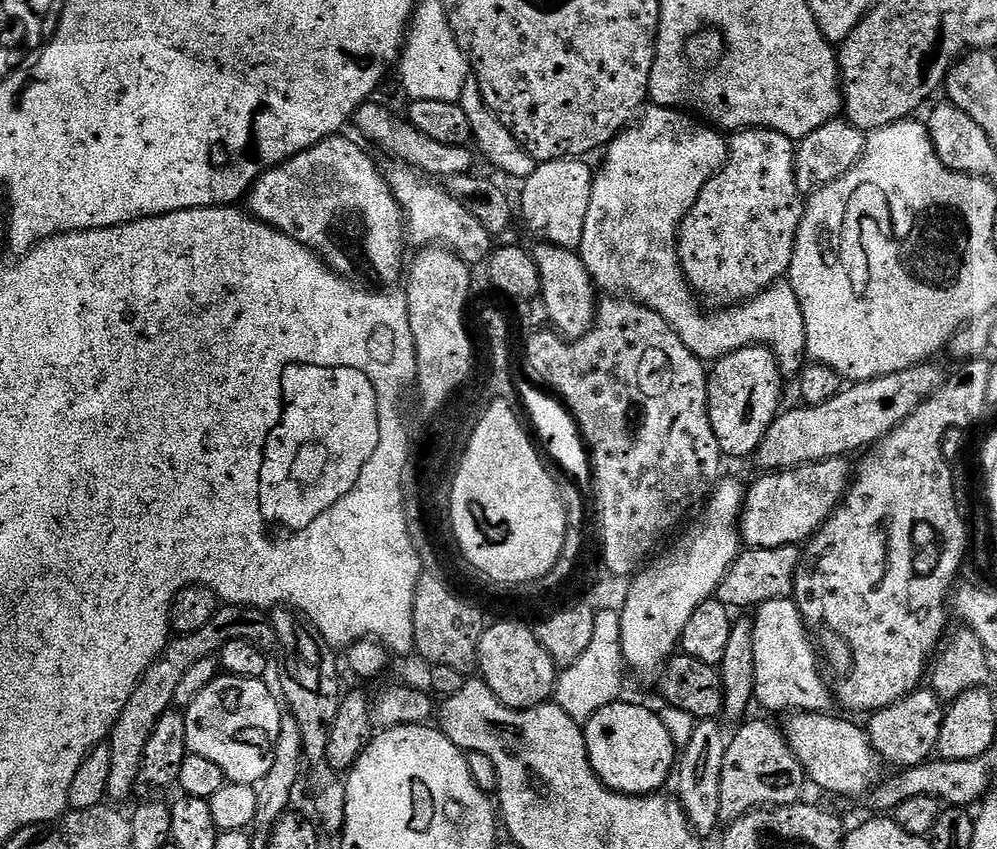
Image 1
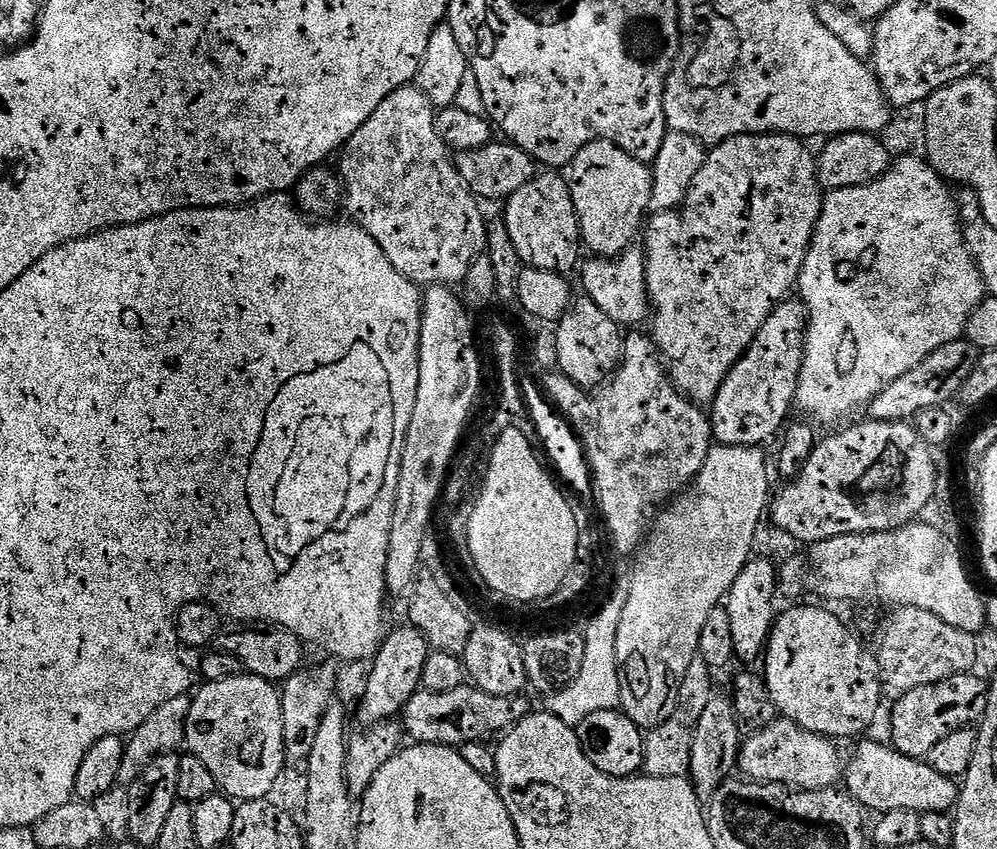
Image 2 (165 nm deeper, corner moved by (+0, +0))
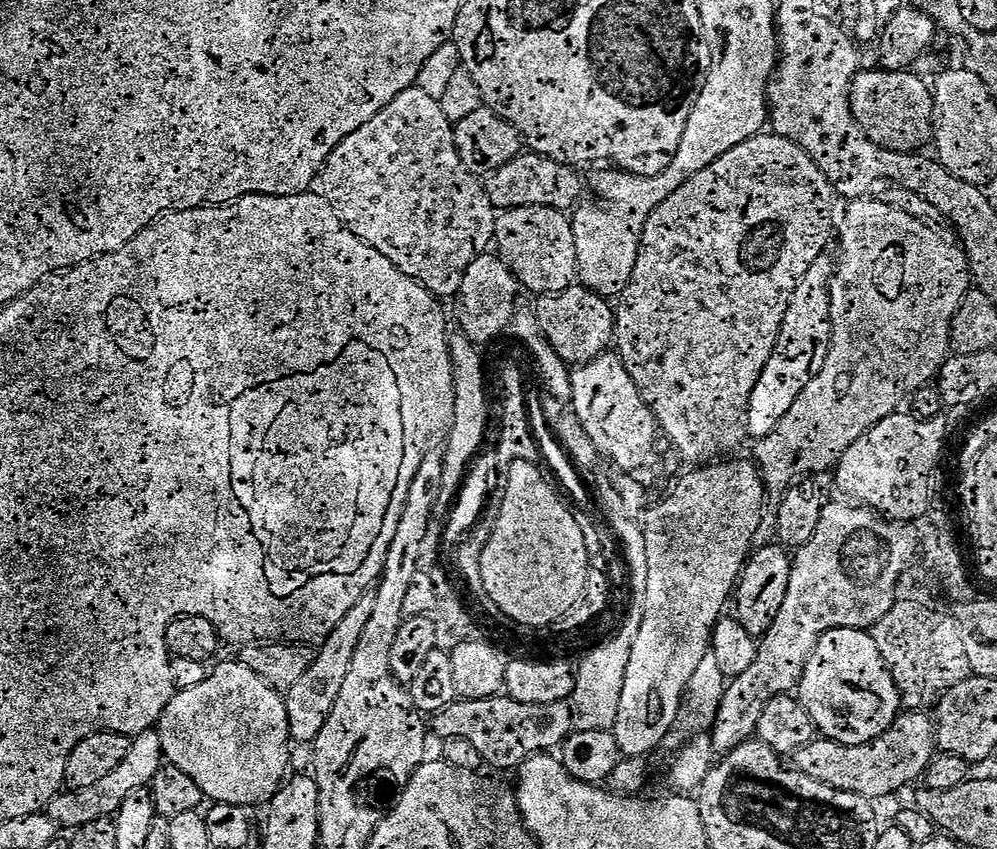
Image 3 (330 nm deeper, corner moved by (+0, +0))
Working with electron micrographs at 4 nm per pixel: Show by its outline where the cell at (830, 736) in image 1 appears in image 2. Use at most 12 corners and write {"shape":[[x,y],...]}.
{"shape":[[861,739],[847,791],[876,814],[948,812],[958,784]]}

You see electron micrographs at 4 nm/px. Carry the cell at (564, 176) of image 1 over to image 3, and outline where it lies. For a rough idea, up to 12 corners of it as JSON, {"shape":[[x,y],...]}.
{"shape":[[527,202],[497,215],[495,251],[525,293],[577,283],[572,221]]}

